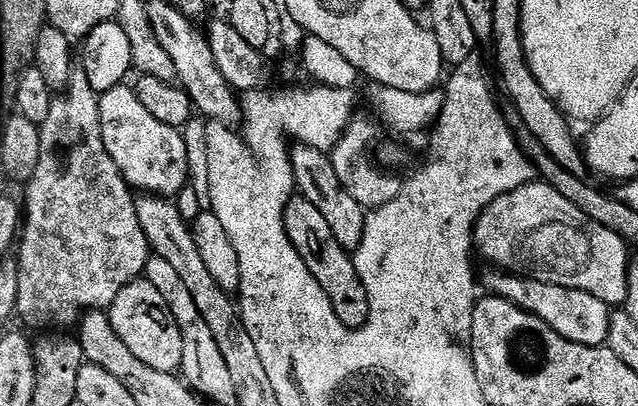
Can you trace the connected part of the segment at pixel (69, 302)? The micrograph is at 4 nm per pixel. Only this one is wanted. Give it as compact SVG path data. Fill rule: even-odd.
M80 70L75 71L68 91L53 97L48 118L39 127L40 158L34 176L24 188L26 190L26 204L24 200L24 223L20 228L20 248L22 244L22 250L18 254L18 260L16 259L18 270L16 312L19 317L22 315L23 322L30 328L66 330L69 329L66 328L69 324L71 326L77 325L87 312L109 309L110 304L116 302L116 294L120 294L120 290L124 290L124 286L128 286L133 280L139 279L145 273L146 264L152 255L148 238L144 238L144 230L140 226L140 218L136 218L135 193L120 174L120 166L116 166L116 162L112 162L112 154L108 154L108 146L104 146L99 99L99 93L94 92L88 82L88 74L84 74Z

